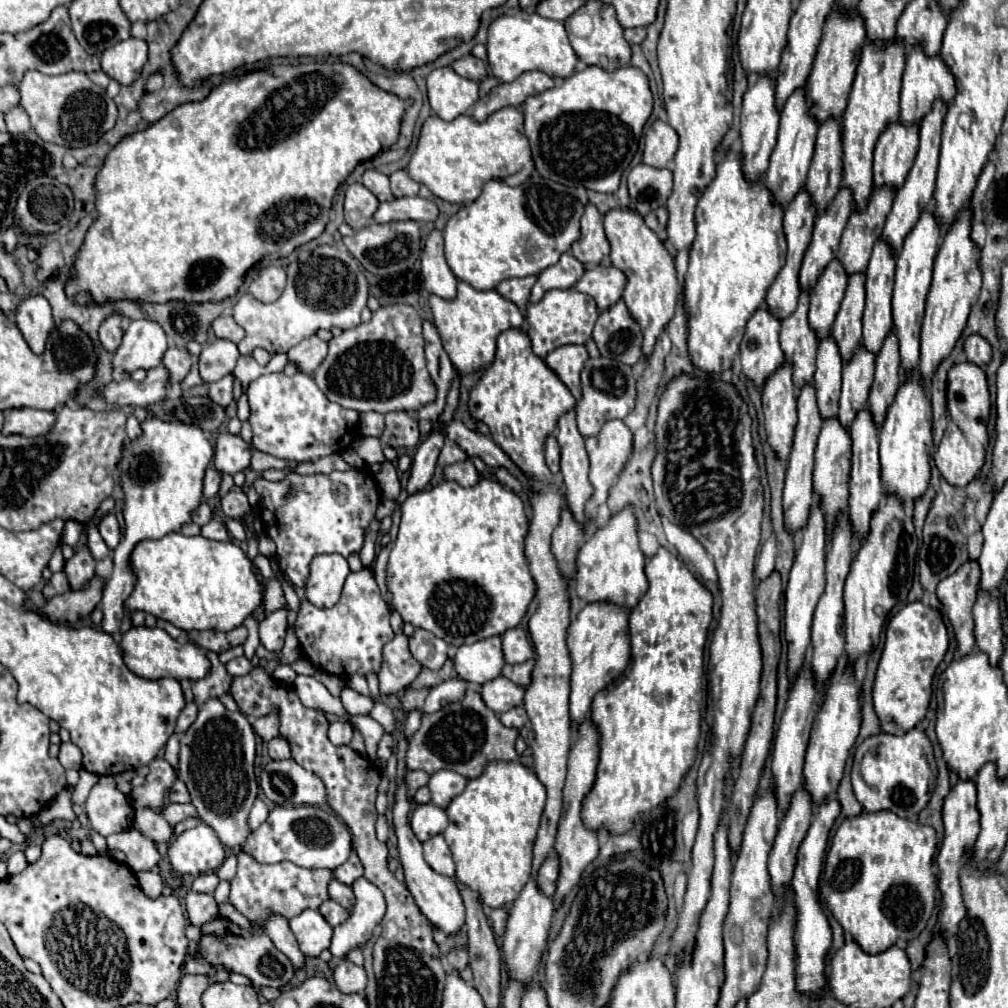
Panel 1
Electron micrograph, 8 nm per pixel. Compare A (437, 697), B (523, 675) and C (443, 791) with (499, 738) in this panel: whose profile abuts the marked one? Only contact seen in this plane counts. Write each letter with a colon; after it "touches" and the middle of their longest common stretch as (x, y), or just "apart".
A: touches (449, 703)
B: apart
C: touches (451, 770)

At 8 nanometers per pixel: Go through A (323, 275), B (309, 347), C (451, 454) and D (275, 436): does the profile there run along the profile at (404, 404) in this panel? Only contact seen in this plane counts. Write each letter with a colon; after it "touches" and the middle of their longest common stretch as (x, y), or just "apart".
A: touches (353, 327)
B: touches (322, 360)
C: apart
D: touches (330, 400)

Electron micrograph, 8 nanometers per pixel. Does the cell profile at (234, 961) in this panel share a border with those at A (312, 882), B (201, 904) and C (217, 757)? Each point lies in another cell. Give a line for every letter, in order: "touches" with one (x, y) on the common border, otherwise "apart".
A: touches (257, 922)
B: touches (208, 920)
C: apart

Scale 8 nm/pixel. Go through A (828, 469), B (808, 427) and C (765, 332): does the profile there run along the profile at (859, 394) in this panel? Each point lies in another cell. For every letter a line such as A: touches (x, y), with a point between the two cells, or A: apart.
A: touches (841, 422)
B: apart
C: apart

